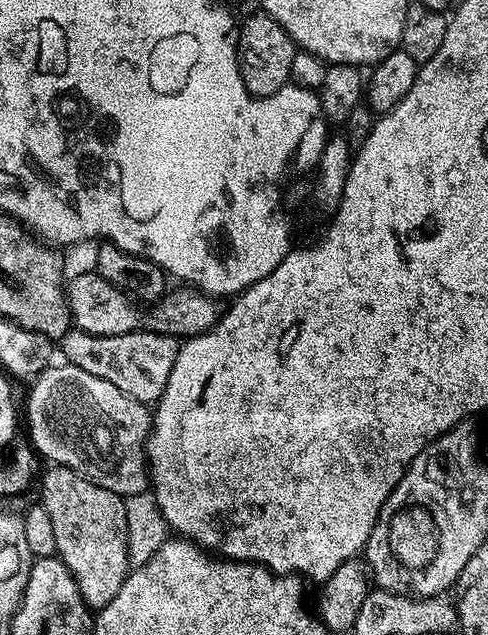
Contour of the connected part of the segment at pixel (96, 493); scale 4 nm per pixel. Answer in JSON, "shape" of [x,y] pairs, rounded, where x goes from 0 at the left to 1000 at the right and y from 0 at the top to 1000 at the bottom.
{"shape":[[[105,732],[98,737],[84,748],[84,791],[92,802],[100,802],[100,816],[109,820],[109,841],[117,846],[113,874],[129,882],[150,915],[158,915],[158,928],[180,956],[201,965],[240,940],[268,893],[260,876],[254,781],[207,770],[207,764],[139,735]]]}

